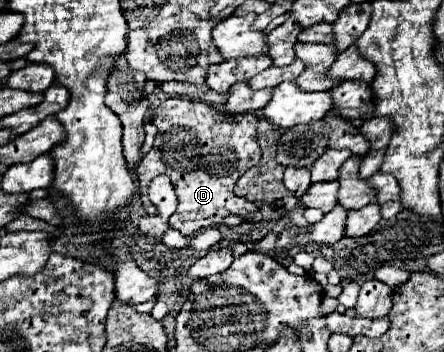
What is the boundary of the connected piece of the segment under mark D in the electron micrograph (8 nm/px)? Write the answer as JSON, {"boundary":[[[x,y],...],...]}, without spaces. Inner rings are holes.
{"boundary":[[[169,98],[153,110],[151,122],[159,128],[159,132],[153,150],[139,162],[139,192],[141,196],[147,196],[149,182],[159,174],[167,174],[171,178],[179,200],[177,212],[169,218],[171,228],[191,236],[197,230],[219,226],[221,218],[229,214],[239,214],[247,222],[261,220],[255,204],[233,194],[235,182],[261,160],[255,114],[225,114],[203,102]]]}

